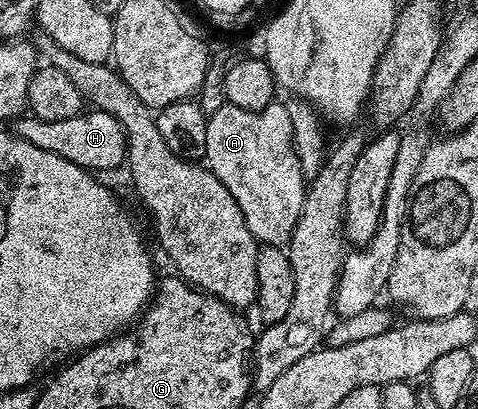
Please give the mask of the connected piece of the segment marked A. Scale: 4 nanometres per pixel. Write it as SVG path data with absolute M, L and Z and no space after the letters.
M226 103L219 111L208 114L207 143L204 164L235 197L251 235L261 245L284 246L288 242L303 211L307 178L303 175L297 152L293 146L293 115L280 103L259 111L247 111Z

